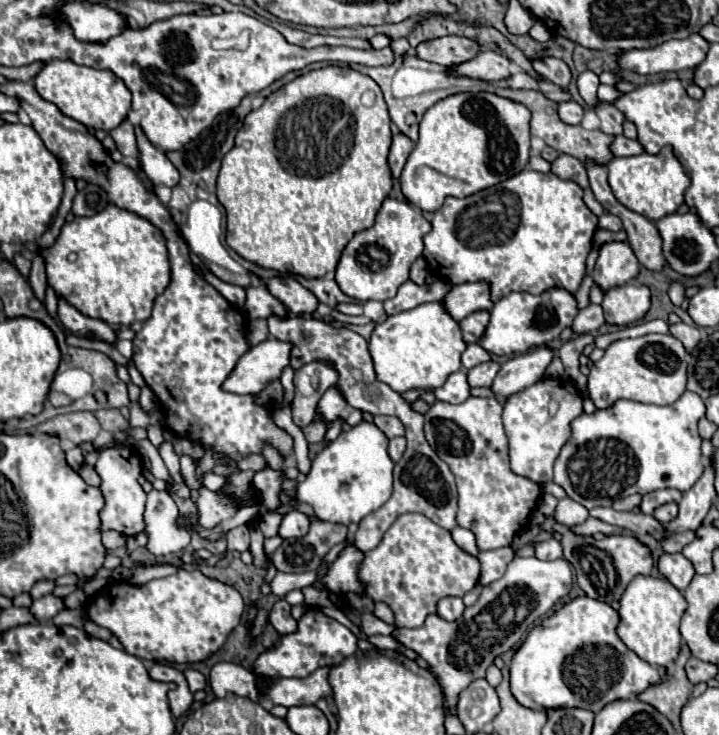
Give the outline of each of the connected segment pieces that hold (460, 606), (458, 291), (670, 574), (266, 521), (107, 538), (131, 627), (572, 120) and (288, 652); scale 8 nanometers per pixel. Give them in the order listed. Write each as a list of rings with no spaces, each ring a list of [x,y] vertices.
[[[444,597],[438,603],[438,615],[446,621],[456,621],[464,613],[464,603],[458,597]]]
[[[476,281],[452,287],[444,297],[444,305],[456,321],[462,321],[474,311],[490,311],[494,301],[490,297],[490,285],[486,285],[486,281]]]
[[[664,553],[660,559],[658,559],[658,569],[660,573],[680,591],[686,589],[686,585],[692,581],[692,577],[696,575],[694,571],[694,565],[680,553],[676,555],[668,555]]]
[[[270,511],[270,513],[266,513],[266,515],[262,515],[260,517],[260,529],[262,529],[262,533],[264,533],[264,537],[276,537],[278,535],[278,525],[282,523],[282,517],[284,517],[286,513],[280,513],[280,511]]]
[[[104,531],[102,533],[102,543],[104,543],[104,547],[108,551],[114,551],[114,549],[126,545],[126,537],[122,533],[118,533],[118,531]]]
[[[180,569],[174,575],[148,581],[146,585],[140,585],[140,587],[128,585],[128,583],[118,585],[118,591],[110,591],[110,587],[106,587],[94,597],[86,613],[88,613],[88,619],[98,623],[100,627],[110,629],[130,655],[136,655],[146,661],[194,663],[194,661],[206,659],[208,655],[212,655],[224,645],[230,631],[240,623],[240,617],[244,613],[244,601],[236,589],[220,581],[208,579],[200,571]]]
[[[566,101],[566,103],[558,105],[558,115],[568,125],[578,125],[582,119],[582,113],[584,113],[584,109],[576,101]]]
[[[308,607],[304,617],[298,621],[298,631],[284,635],[282,643],[264,651],[254,665],[254,673],[260,681],[276,679],[276,677],[308,677],[320,667],[332,667],[342,663],[346,657],[356,653],[356,635],[350,633],[338,621],[326,617],[318,607]]]

